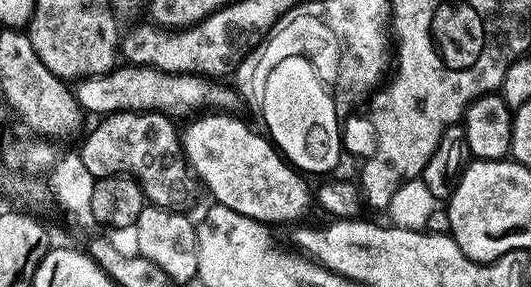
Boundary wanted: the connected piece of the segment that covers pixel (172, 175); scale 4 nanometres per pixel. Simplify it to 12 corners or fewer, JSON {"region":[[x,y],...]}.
{"region":[[161,111],[103,116],[78,152],[95,180],[137,179],[176,209],[190,169]]}

